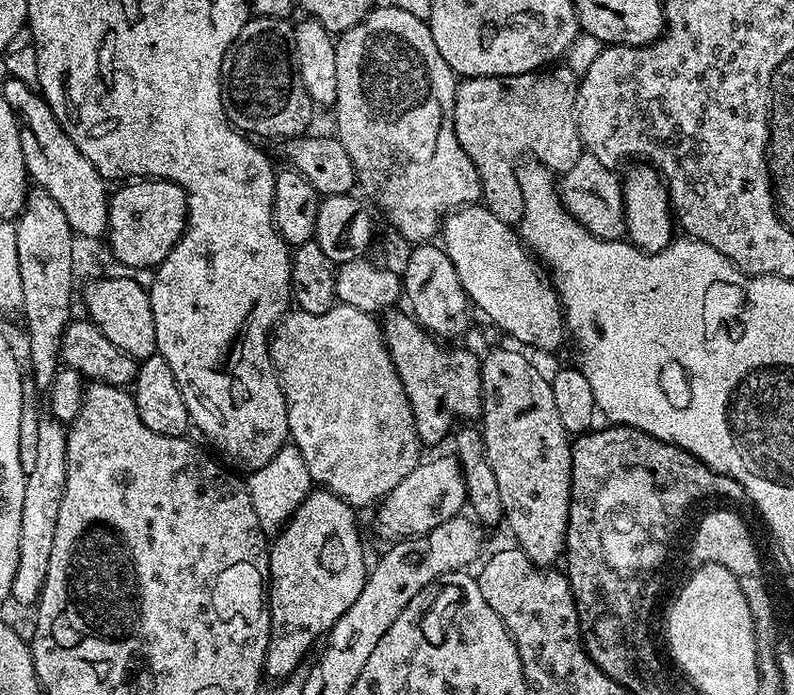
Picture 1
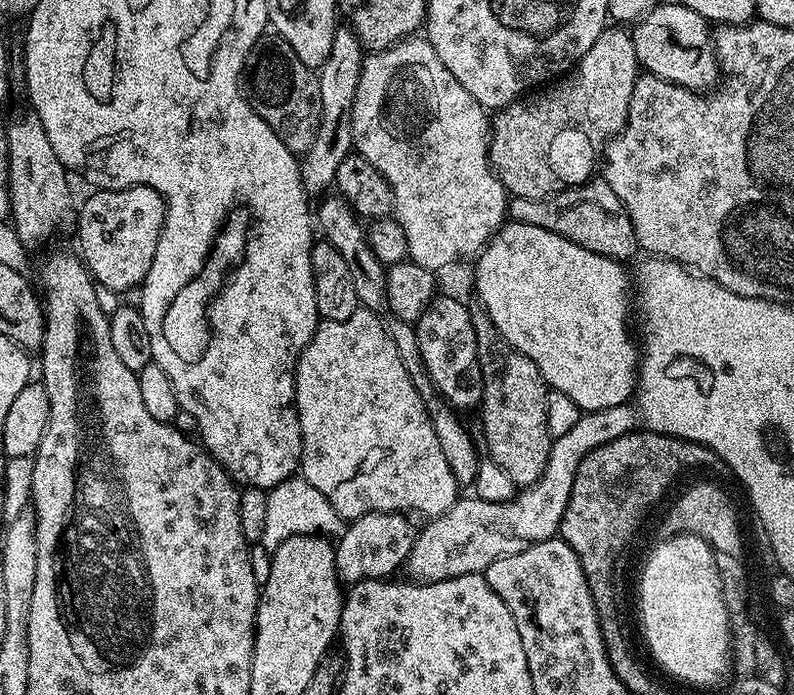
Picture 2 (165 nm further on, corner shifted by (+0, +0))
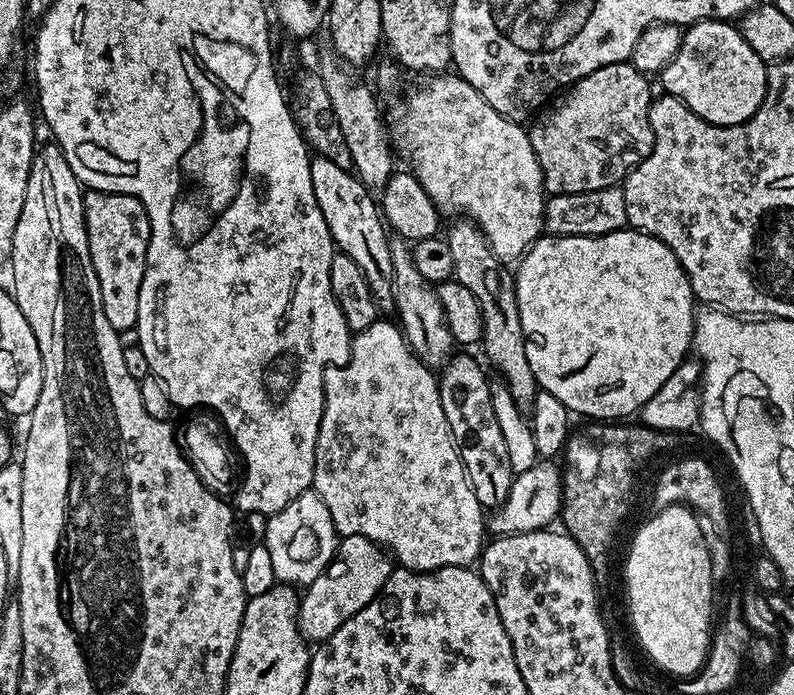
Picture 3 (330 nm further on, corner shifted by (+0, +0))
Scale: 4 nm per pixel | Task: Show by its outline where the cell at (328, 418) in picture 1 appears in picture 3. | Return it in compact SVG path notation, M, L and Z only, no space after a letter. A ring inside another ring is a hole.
M384 318L376 319L370 326L366 326L366 330L353 335L352 353L348 360L343 361L339 366L329 366L324 369L324 409L316 443L312 488L322 498L322 502L326 502L326 510L330 510L330 518L341 537L370 538L374 543L387 549L401 568L409 568L412 572L436 572L440 568L450 566L459 568L472 566L479 561L486 543L486 509L480 505L478 498L474 498L474 490L470 486L468 475L464 472L460 452L452 440L450 426L442 410L437 373L412 355L412 348L408 345L399 323L392 321L391 324Z

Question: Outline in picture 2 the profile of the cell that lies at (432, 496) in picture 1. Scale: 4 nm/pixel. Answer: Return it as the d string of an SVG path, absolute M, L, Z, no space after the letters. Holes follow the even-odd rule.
M371 512L351 521L335 541L336 572L345 585L360 580L384 580L407 561L414 539L414 527L403 512Z

